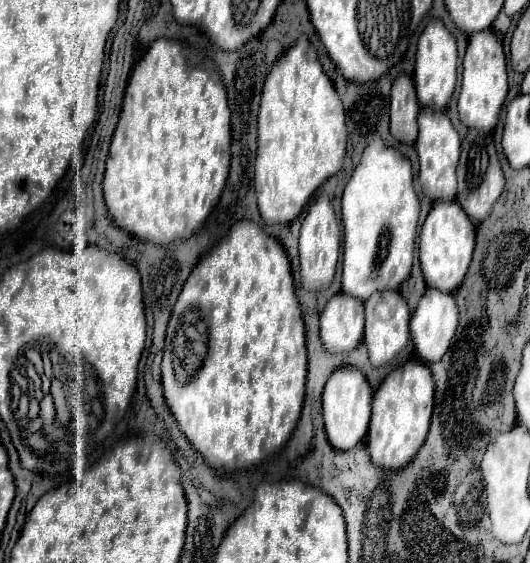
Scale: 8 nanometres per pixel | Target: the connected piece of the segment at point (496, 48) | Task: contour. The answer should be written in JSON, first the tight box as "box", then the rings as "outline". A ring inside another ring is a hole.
{"box":[458,31,508,131],"outline":[[[482,31],[478,35],[470,35],[470,43],[464,55],[464,71],[462,71],[462,89],[458,97],[458,113],[460,121],[466,127],[476,127],[484,131],[492,131],[498,123],[498,115],[502,103],[508,93],[508,77],[506,77],[506,59],[504,49],[498,37],[490,31]]]}

